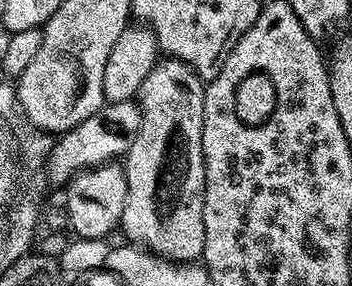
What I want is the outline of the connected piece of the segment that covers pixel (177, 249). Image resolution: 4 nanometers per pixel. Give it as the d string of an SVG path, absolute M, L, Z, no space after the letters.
M160 59L149 70L149 78L141 82L137 103L143 121L137 138L131 140L131 148L125 157L123 173L127 179L127 197L121 221L121 232L131 242L138 242L148 252L164 256L176 262L195 262L202 257L205 246L205 162L201 134L203 133L204 81L183 60Z

